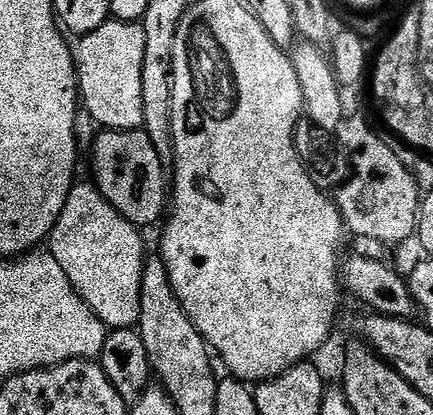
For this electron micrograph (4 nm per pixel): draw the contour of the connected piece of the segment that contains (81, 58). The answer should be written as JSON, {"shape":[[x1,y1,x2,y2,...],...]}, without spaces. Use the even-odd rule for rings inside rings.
{"shape":[[113,18,81,37,73,45,74,65,78,71,80,104,94,120,95,125,116,132,133,132,144,122,144,89,140,74,144,74,144,30,141,23,133,24]]}

